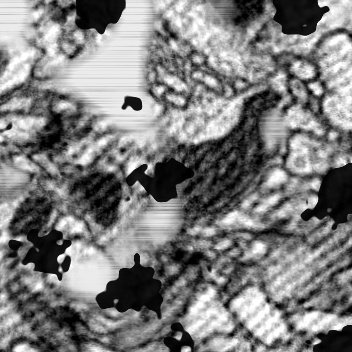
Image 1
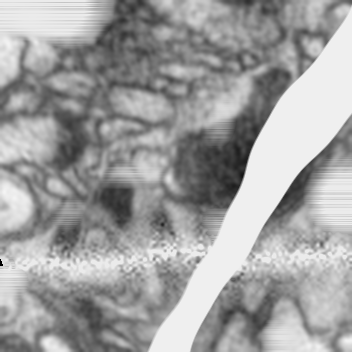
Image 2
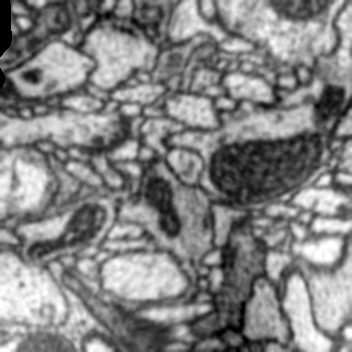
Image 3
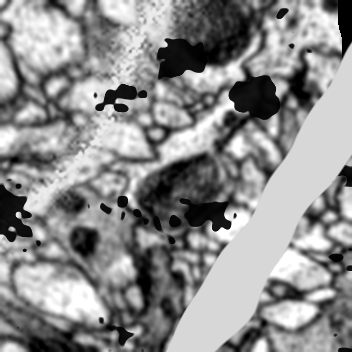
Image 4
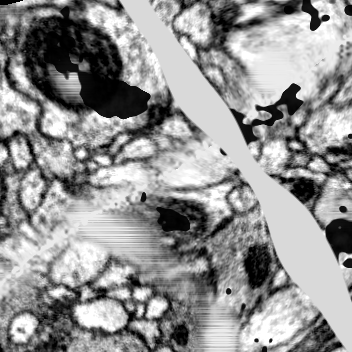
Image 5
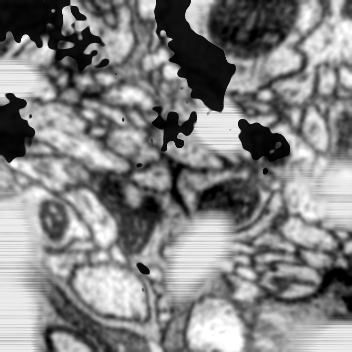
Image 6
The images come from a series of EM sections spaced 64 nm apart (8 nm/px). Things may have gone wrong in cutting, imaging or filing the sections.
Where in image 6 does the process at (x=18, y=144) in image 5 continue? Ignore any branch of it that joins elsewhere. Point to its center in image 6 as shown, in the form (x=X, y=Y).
(x=326, y=83)

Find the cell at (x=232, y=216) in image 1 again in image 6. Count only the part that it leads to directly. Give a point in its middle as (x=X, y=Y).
(x=300, y=234)

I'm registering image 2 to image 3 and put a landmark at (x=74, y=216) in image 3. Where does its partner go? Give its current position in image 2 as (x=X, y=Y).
(x=60, y=230)

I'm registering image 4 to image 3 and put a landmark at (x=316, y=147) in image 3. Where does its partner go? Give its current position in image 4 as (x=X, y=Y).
(x=215, y=161)

